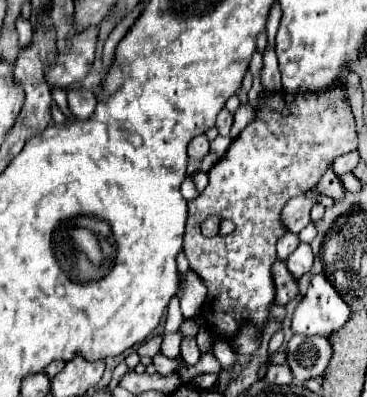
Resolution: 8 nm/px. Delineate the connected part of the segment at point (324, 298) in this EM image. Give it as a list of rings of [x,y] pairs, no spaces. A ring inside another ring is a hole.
[[[315,275],[307,295],[299,301],[293,313],[293,333],[297,335],[331,335],[341,329],[351,317],[351,309],[333,289],[325,275]]]

